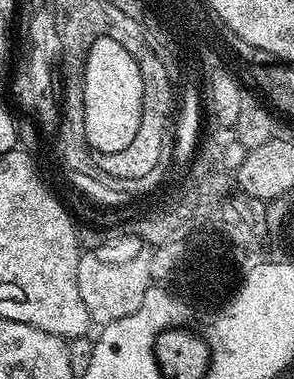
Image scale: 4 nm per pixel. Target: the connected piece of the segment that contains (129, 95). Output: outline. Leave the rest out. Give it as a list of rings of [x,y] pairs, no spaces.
[[[99,38],[87,54],[81,73],[84,84],[84,132],[94,153],[121,152],[133,142],[142,116],[142,76],[134,57],[117,40]]]

